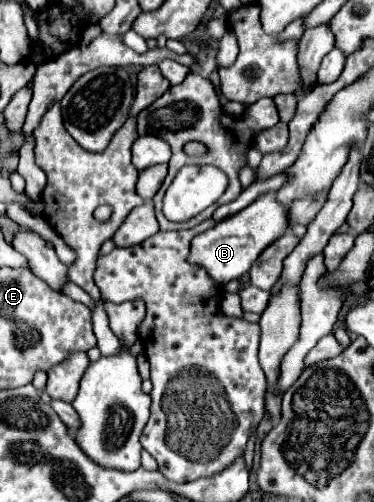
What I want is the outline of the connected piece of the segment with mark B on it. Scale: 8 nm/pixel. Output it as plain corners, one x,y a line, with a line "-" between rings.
266,193
258,197
252,205
246,209
226,217
224,221
216,223
212,229
196,235
192,239
188,263
204,267
208,277
218,285
224,287
232,279
240,279
244,273
250,271
256,257
280,235
284,235
288,229
288,209
280,203
276,203
276,193

